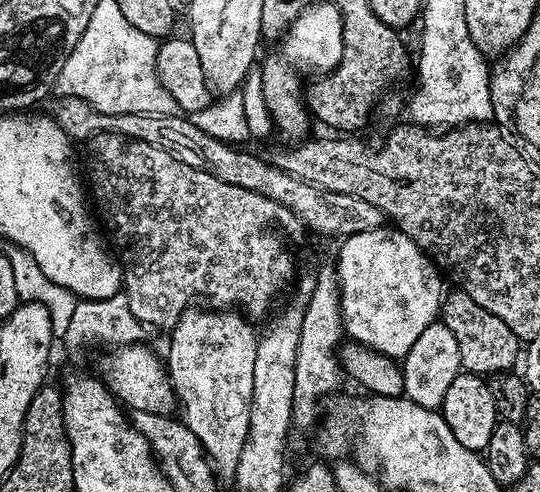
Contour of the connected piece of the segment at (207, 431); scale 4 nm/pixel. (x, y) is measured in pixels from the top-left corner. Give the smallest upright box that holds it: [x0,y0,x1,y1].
[165,305,259,472]

